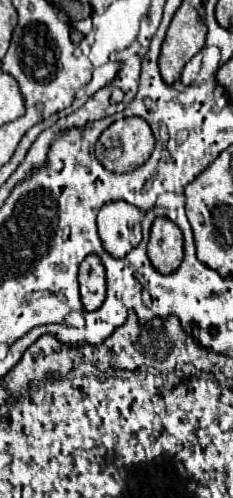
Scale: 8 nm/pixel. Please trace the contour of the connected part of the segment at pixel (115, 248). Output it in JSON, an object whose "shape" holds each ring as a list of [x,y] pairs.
{"shape":[[[124,200],[104,204],[98,212],[98,234],[104,248],[116,258],[126,256],[140,244],[140,220],[142,212]]]}

